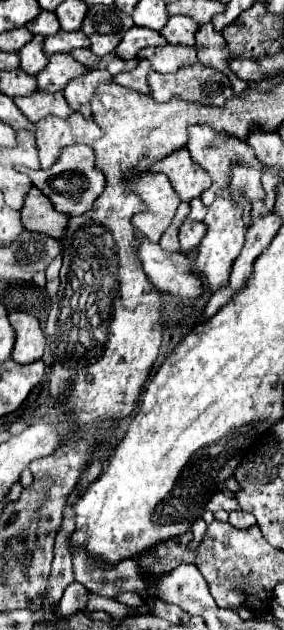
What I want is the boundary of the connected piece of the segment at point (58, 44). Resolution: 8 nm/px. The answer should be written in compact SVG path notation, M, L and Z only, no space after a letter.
M59 31L59 33L55 33L55 35L45 37L43 51L45 51L47 55L55 55L55 53L69 53L71 49L89 47L89 45L91 45L91 43L87 41L87 35L81 33L81 31L75 31L75 33Z

